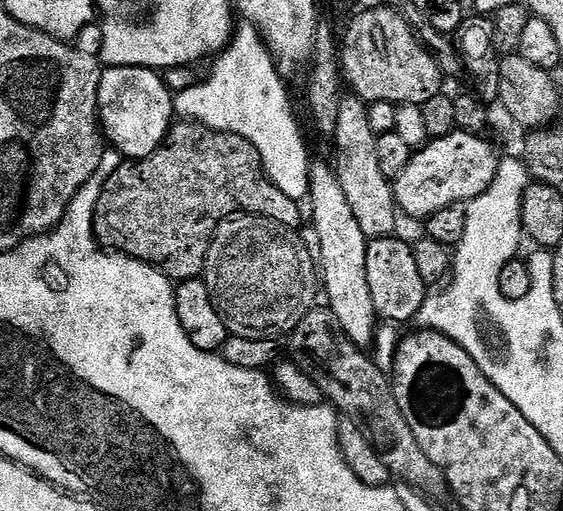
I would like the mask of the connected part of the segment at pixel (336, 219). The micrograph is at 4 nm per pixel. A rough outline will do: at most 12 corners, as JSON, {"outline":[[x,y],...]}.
{"outline":[[331,166],[308,173],[327,310],[359,349],[378,316],[369,239]]}

